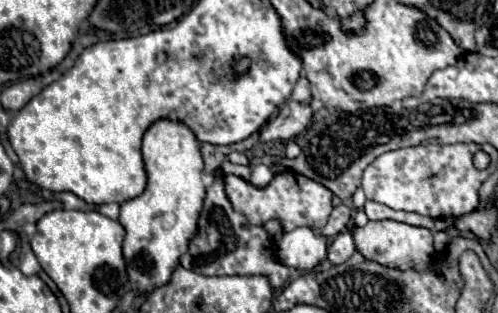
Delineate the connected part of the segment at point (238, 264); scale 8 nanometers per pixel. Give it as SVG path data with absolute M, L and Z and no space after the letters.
M225 174L213 176L213 182L207 188L207 196L203 202L203 210L197 222L197 234L189 242L189 250L179 258L179 264L191 272L205 274L205 276L251 276L263 274L269 278L273 288L281 288L289 278L289 268L277 262L275 258L275 242L265 232L263 226L249 224L247 218L233 210L225 186Z

